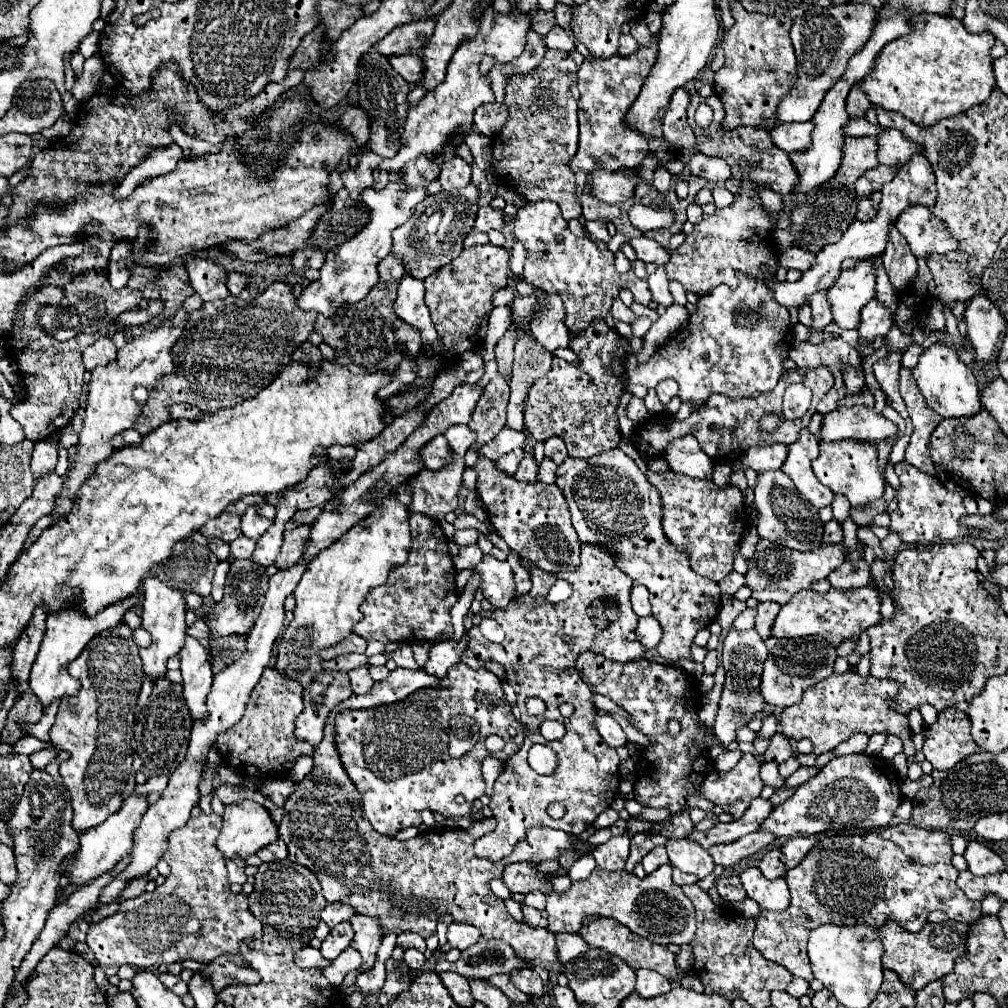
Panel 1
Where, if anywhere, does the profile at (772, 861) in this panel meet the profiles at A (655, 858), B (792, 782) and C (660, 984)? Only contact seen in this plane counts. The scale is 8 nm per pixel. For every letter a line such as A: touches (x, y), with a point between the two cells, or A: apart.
A: apart
B: apart
C: apart

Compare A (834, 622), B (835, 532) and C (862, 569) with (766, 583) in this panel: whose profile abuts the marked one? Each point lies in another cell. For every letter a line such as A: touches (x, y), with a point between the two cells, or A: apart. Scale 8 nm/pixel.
A: touches (795, 593)
B: touches (831, 543)
C: touches (836, 567)

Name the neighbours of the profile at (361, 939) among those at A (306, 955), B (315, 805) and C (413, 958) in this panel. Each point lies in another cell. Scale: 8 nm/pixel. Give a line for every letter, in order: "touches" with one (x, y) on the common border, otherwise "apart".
A: apart
B: touches (373, 916)
C: apart

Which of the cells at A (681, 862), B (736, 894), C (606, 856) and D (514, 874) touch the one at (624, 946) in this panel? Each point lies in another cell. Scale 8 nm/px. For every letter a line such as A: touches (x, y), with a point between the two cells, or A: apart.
A: apart
B: apart
C: apart
D: apart

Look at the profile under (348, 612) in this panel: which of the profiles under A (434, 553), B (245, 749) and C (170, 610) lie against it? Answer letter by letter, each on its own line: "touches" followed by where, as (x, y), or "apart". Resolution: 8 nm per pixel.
A: touches (388, 574)
B: touches (288, 678)
C: apart

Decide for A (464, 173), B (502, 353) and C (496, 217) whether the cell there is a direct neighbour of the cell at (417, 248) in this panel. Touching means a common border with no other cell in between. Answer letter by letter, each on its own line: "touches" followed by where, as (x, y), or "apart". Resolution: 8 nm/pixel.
A: touches (461, 187)
B: apart
C: touches (476, 216)

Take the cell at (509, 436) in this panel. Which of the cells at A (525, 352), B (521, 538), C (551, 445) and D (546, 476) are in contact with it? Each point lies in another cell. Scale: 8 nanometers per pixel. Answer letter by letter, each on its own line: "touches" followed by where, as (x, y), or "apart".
A: touches (514, 428)
B: touches (489, 458)
C: apart
D: apart

